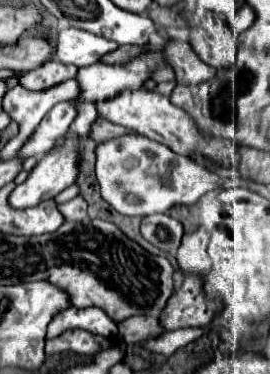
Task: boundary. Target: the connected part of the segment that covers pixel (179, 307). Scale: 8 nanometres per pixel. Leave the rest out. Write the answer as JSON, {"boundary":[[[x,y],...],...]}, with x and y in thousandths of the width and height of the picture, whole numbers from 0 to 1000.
{"boundary":[[[700,733],[648,791],[619,807],[619,824],[596,834],[596,872],[611,882],[663,882],[663,877],[722,877],[767,872],[781,850],[811,829],[811,807],[781,802],[752,781],[752,738]]]}

